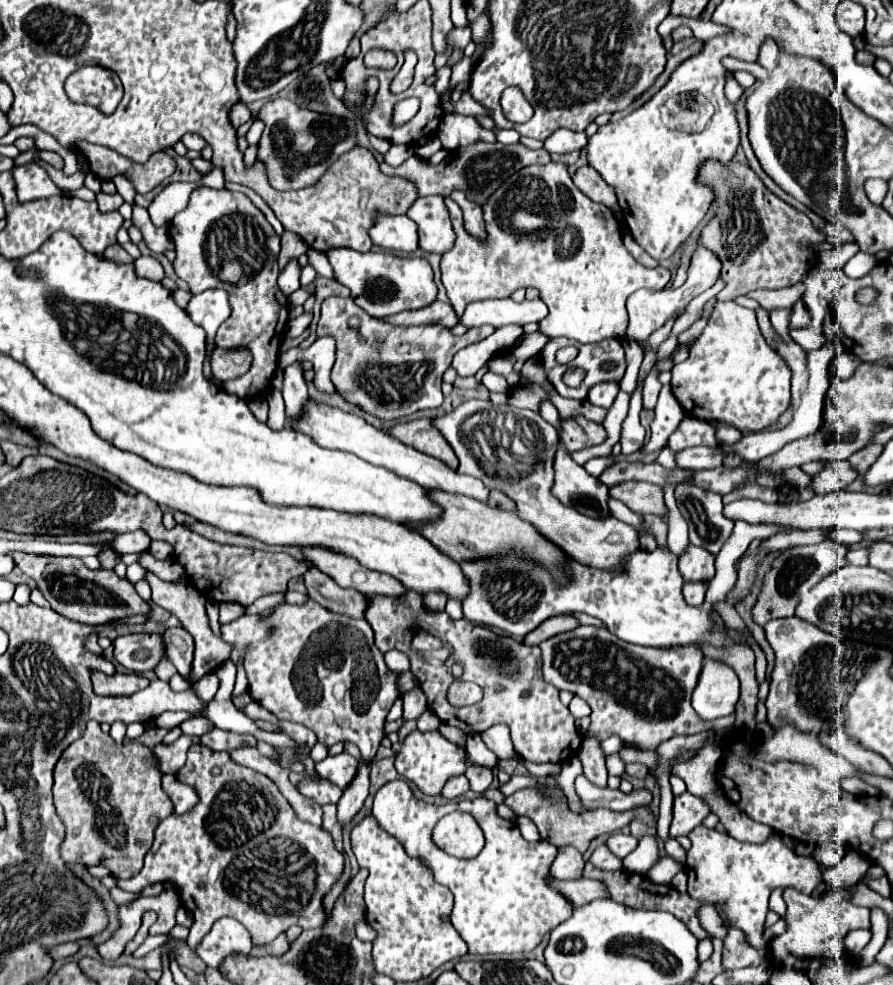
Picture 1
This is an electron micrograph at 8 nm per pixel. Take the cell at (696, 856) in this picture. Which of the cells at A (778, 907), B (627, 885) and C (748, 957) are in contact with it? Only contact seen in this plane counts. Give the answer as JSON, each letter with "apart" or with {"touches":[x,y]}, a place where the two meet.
{"A":{"touches":[770,896]},"B":{"touches":[695,899]},"C":{"touches":[746,940]}}

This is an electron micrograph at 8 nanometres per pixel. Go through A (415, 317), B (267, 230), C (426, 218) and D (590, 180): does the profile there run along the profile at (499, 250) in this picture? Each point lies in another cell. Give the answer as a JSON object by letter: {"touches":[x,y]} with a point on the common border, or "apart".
{"A":{"touches":[454,309]},"B":"apart","C":{"touches":[451,224]},"D":{"touches":[593,199]}}

